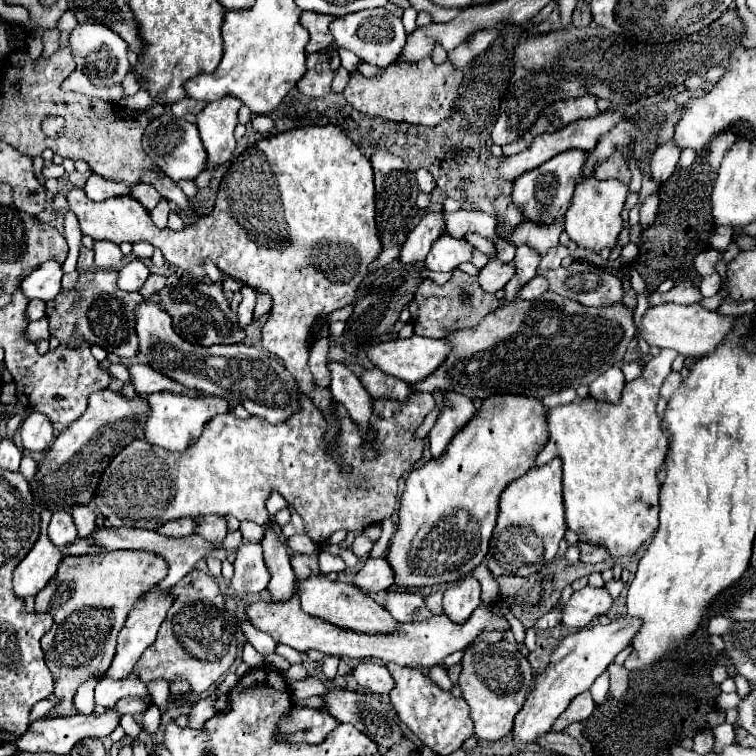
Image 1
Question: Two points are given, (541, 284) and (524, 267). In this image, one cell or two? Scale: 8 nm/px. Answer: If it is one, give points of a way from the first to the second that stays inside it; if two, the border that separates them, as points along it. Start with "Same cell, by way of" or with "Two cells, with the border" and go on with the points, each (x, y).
Two cells, with the border (518, 298), (518, 290), (521, 289), (521, 287), (525, 285), (526, 282), (529, 282), (534, 276), (537, 276)

